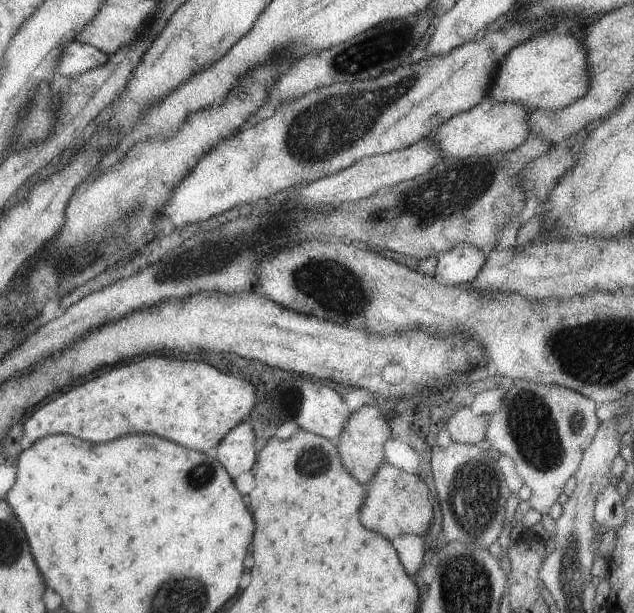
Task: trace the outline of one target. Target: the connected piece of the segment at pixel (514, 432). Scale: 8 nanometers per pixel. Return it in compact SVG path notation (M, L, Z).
M515 380L506 389L500 411L489 416L485 439L490 441L492 448L513 459L524 485L531 489L531 498L526 506L541 514L548 514L549 509L558 501L558 497L564 493L568 479L578 471L584 451L589 448L601 424L596 413L599 404L573 389L558 384L537 384L530 380Z

